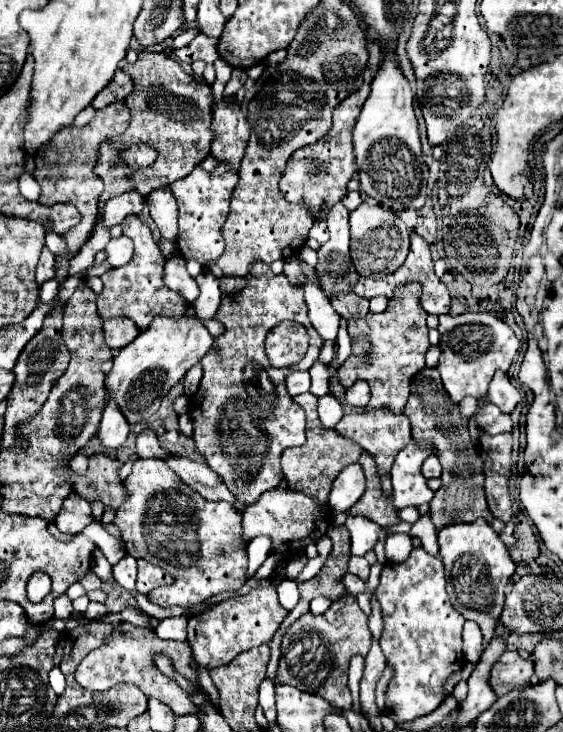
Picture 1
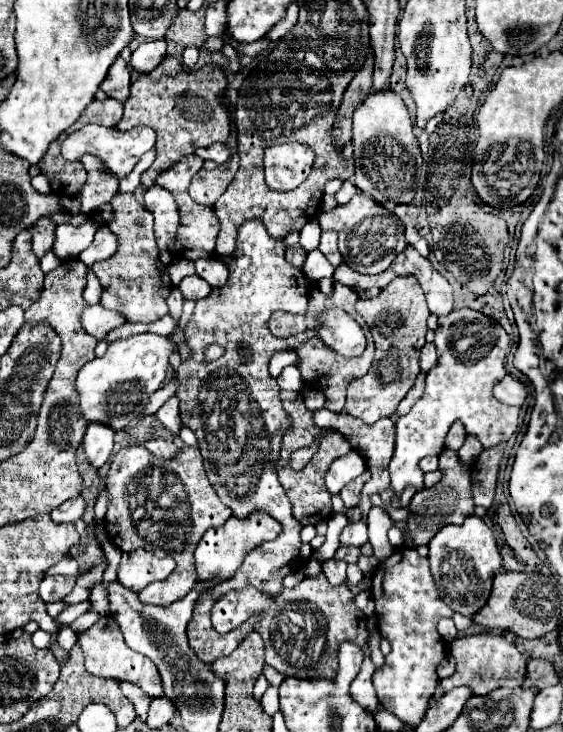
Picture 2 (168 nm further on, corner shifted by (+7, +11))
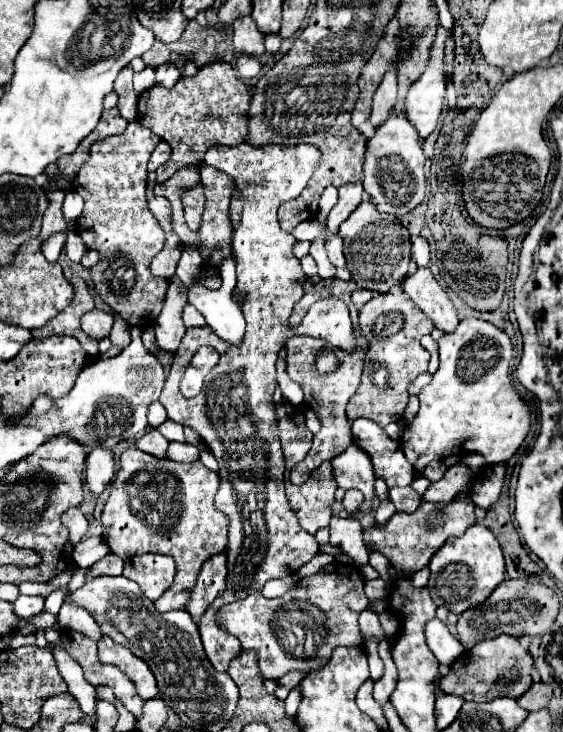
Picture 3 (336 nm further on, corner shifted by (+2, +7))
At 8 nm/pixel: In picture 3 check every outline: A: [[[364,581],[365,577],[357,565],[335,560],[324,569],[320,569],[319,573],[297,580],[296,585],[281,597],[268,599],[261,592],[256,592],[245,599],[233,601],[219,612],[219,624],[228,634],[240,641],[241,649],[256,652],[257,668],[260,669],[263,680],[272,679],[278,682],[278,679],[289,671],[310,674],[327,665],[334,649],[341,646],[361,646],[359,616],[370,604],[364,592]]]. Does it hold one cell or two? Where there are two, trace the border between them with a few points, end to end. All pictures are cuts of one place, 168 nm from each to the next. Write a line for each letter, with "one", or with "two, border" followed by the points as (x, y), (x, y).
A: one

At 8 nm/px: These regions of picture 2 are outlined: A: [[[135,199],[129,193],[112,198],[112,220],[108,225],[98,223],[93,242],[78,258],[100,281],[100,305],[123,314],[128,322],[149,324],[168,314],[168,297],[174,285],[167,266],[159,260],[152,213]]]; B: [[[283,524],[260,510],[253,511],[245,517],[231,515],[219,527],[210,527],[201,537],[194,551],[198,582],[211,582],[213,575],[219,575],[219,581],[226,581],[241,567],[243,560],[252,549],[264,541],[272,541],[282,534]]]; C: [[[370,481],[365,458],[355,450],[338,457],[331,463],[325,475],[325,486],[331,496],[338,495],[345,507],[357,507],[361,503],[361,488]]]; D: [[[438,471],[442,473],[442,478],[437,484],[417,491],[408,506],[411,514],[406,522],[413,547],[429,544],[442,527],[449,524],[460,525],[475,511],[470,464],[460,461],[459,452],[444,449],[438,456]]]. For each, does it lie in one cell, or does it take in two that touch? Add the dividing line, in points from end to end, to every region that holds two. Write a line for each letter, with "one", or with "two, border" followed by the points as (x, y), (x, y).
A: two, border (108, 225), (117, 237), (116, 250), (107, 258), (98, 260), (90, 268)
B: one
C: two, border (366, 468), (352, 480), (338, 494)
D: one

